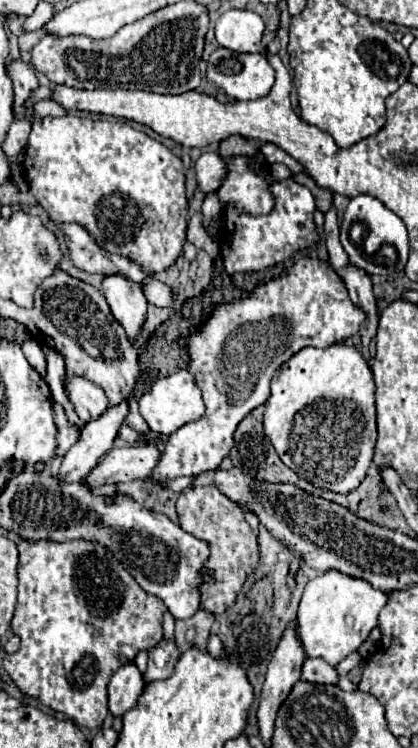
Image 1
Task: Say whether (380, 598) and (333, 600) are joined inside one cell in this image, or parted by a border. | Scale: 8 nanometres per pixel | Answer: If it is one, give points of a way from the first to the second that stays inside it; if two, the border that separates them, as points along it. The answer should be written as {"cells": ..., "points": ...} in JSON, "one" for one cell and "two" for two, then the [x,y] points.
{"cells":"one","points":[[356,601]]}

